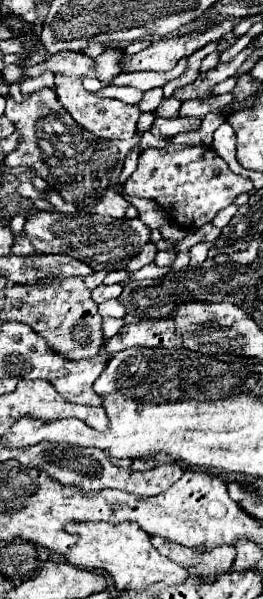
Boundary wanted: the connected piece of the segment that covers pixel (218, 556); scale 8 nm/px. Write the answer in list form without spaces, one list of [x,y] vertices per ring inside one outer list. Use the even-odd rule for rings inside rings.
[[[153,537],[151,543],[159,553],[175,561],[190,575],[201,575],[201,577],[219,575],[219,571],[230,568],[236,556],[235,547],[228,545],[203,552],[201,549],[191,549],[163,537]]]

